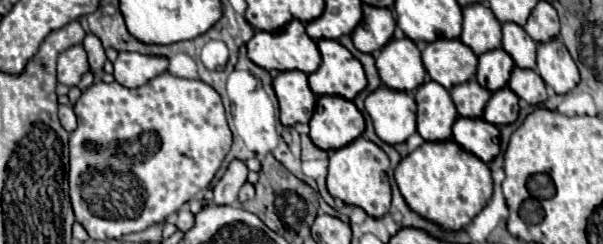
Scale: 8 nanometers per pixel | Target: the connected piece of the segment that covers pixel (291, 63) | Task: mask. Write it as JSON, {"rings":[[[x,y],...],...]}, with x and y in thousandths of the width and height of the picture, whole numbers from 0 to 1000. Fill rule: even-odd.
{"rings":[[[484,82],[478,90],[471,115],[458,123],[458,131],[434,131],[428,123],[415,172],[408,172],[408,197],[411,197],[411,238],[434,270],[438,287],[461,287],[461,295],[471,295],[471,287],[501,287],[507,303],[521,295],[527,270],[531,270],[531,205],[524,189],[524,172],[517,156],[511,156],[507,123],[504,123],[504,90],[498,82]]]}

